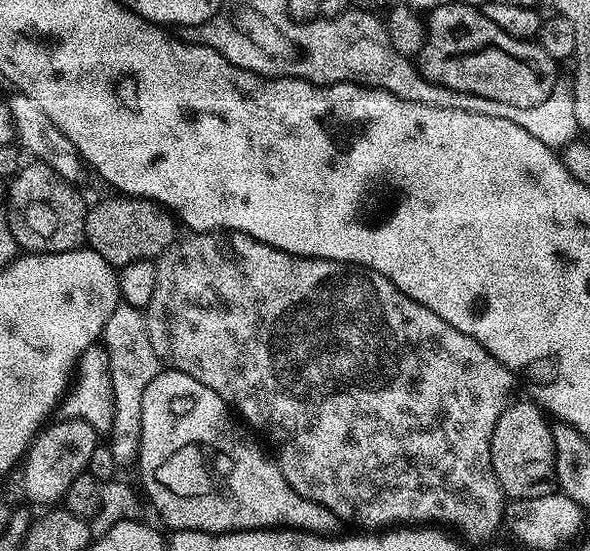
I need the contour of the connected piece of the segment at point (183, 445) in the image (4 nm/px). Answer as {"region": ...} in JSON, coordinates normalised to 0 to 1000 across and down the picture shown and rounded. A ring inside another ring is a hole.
{"region":[[[276,668],[271,670],[269,679],[259,690],[253,691],[251,702],[246,704],[246,715],[241,719],[239,788],[232,848],[236,846],[236,868],[242,873],[242,886],[239,884],[241,895],[246,898],[247,909],[251,913],[256,909],[263,917],[264,929],[276,938],[278,951],[275,949],[275,953],[290,962],[332,962],[334,966],[347,966],[349,969],[395,969],[402,962],[463,962],[468,958],[485,958],[488,962],[522,962],[525,969],[566,971],[573,964],[568,960],[576,960],[578,955],[575,938],[564,929],[558,929],[558,922],[551,922],[531,907],[517,907],[517,900],[497,893],[490,871],[483,871],[483,864],[476,857],[471,837],[458,822],[453,826],[398,768],[397,757],[400,759],[400,753],[395,750],[393,739],[386,737],[375,719],[368,719],[368,711],[361,711],[361,704],[347,704],[347,697],[341,697],[341,690],[327,690],[327,682],[314,682],[314,675]]]}

